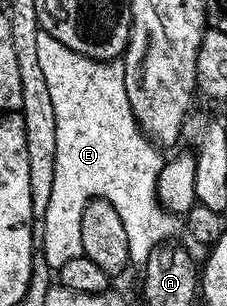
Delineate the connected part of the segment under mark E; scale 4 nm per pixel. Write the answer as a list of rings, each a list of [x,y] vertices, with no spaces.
[[[46,33],[39,35],[39,42],[41,68],[46,76],[46,85],[50,88],[54,117],[57,120],[57,155],[54,156],[54,182],[45,214],[44,256],[52,268],[66,264],[66,260],[81,257],[82,208],[86,208],[91,198],[105,198],[110,200],[110,204],[114,204],[118,216],[122,216],[122,224],[126,224],[131,261],[142,264],[174,232],[168,228],[168,211],[156,199],[156,184],[165,159],[160,158],[161,151],[156,143],[142,132],[142,127],[130,108],[123,61],[99,62],[87,58],[66,48],[66,44],[58,44],[54,36]]]

